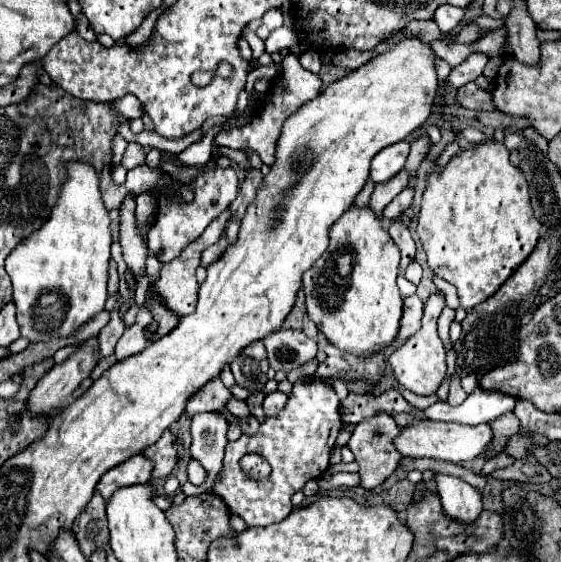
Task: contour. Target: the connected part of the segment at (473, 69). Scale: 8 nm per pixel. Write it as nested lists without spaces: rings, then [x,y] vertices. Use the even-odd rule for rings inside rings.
[[[481,52],[471,54],[467,60],[463,60],[457,68],[451,70],[451,74],[449,74],[449,78],[447,78],[449,86],[461,88],[461,86],[465,86],[467,82],[473,82],[477,76],[481,76],[481,72],[483,72],[487,60],[489,60],[489,58],[487,58],[485,54],[481,54]]]

